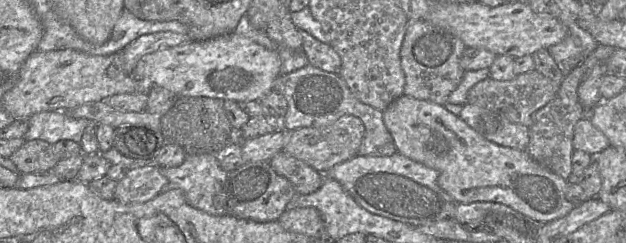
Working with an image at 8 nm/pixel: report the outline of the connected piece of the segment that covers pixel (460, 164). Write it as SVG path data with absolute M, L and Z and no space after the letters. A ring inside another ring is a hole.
M402 95L383 112L383 120L395 142L397 152L435 169L439 173L438 185L456 203L501 203L542 223L568 215L576 206L566 199L568 182L536 162L526 150L504 147L487 140L444 105Z

